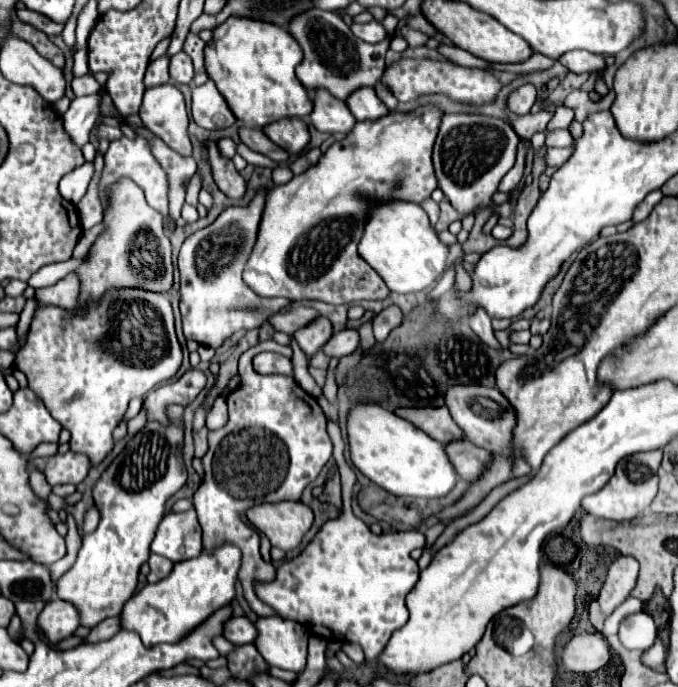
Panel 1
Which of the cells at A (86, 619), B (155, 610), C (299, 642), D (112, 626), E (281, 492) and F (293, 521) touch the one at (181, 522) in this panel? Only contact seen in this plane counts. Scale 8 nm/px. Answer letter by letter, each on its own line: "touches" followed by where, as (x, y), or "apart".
A: touches (154, 533)
B: touches (190, 557)
C: apart
D: apart
E: touches (200, 527)
F: apart

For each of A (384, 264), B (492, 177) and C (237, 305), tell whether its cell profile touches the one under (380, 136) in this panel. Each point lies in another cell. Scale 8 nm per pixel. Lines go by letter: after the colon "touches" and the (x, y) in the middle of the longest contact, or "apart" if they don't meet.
A: touches (362, 235)
B: touches (432, 152)
C: touches (249, 256)

